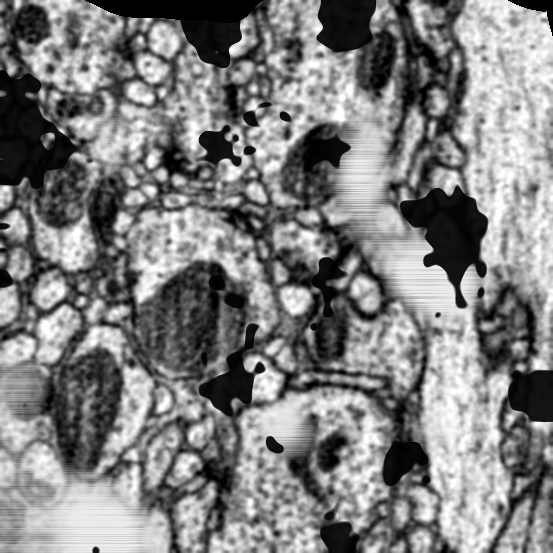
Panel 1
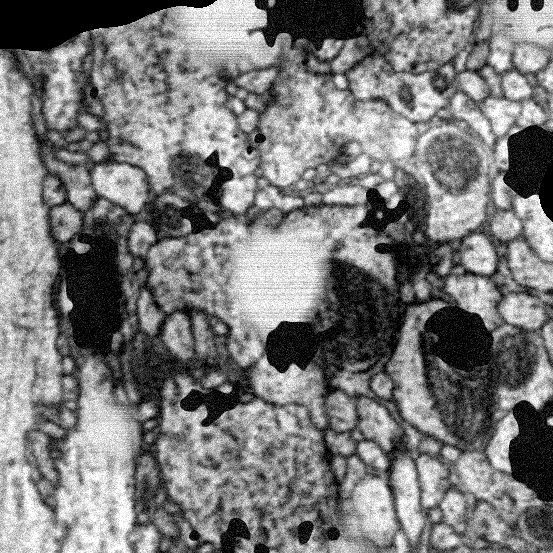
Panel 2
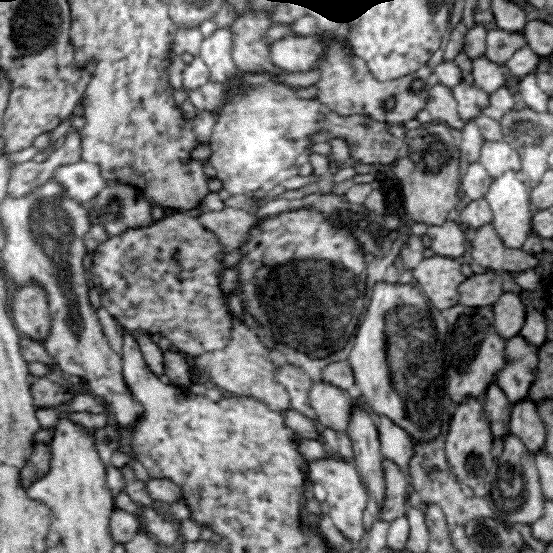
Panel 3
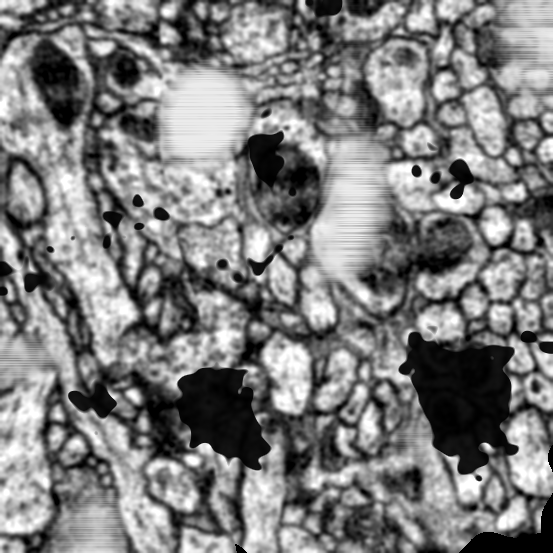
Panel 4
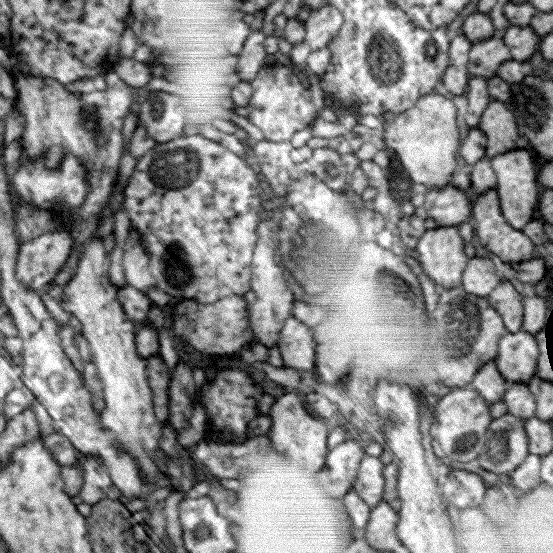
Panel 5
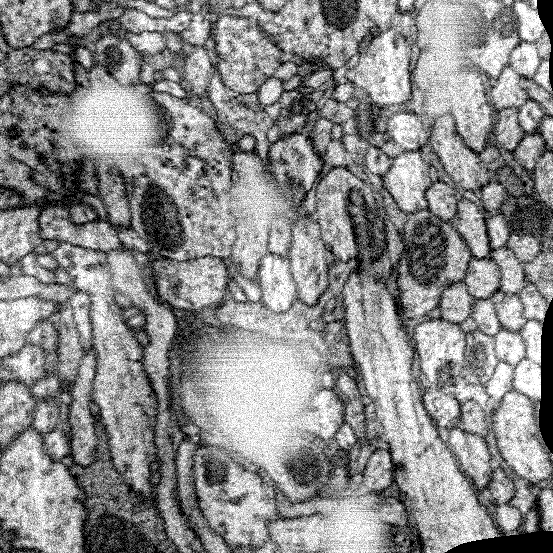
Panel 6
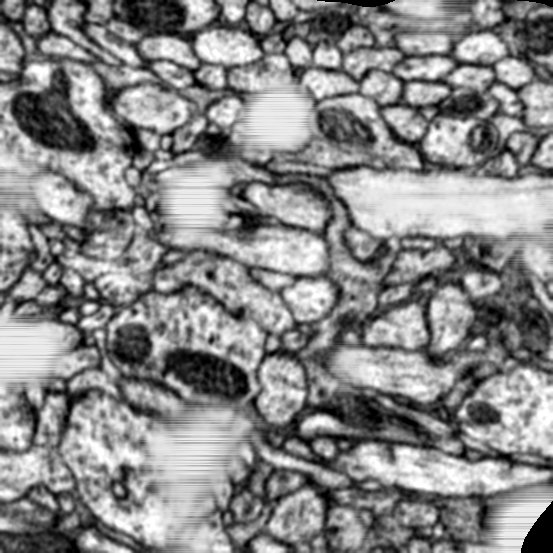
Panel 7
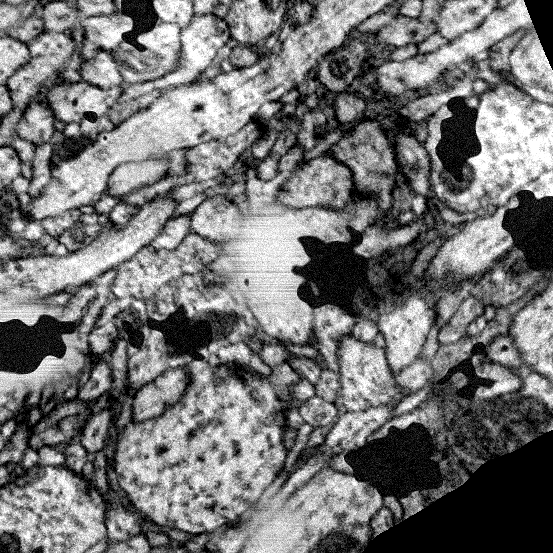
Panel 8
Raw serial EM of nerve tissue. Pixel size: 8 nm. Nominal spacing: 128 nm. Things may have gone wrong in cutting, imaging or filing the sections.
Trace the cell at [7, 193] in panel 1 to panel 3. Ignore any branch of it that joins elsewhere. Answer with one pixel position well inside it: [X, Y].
[470, 148]

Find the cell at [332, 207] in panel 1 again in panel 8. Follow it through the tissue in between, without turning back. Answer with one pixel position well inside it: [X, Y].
[66, 420]

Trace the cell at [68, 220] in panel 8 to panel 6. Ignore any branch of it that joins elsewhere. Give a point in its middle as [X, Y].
[336, 111]

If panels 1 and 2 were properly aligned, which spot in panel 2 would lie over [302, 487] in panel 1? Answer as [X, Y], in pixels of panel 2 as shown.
[264, 497]

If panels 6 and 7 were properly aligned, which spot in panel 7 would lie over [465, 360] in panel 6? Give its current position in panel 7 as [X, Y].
[477, 119]

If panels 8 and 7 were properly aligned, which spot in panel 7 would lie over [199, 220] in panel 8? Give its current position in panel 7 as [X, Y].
[279, 290]

